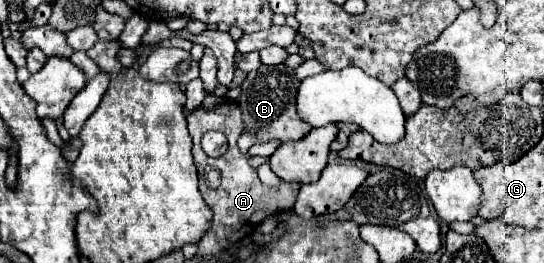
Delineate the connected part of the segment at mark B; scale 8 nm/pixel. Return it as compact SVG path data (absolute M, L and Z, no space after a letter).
M284 64L260 66L258 70L248 72L244 82L240 84L242 92L236 102L242 108L244 132L254 132L256 144L264 144L268 140L278 140L280 144L294 142L294 140L302 140L312 130L310 124L298 120L298 114L296 114L298 86L300 86L300 80L296 78L294 70L286 68Z

